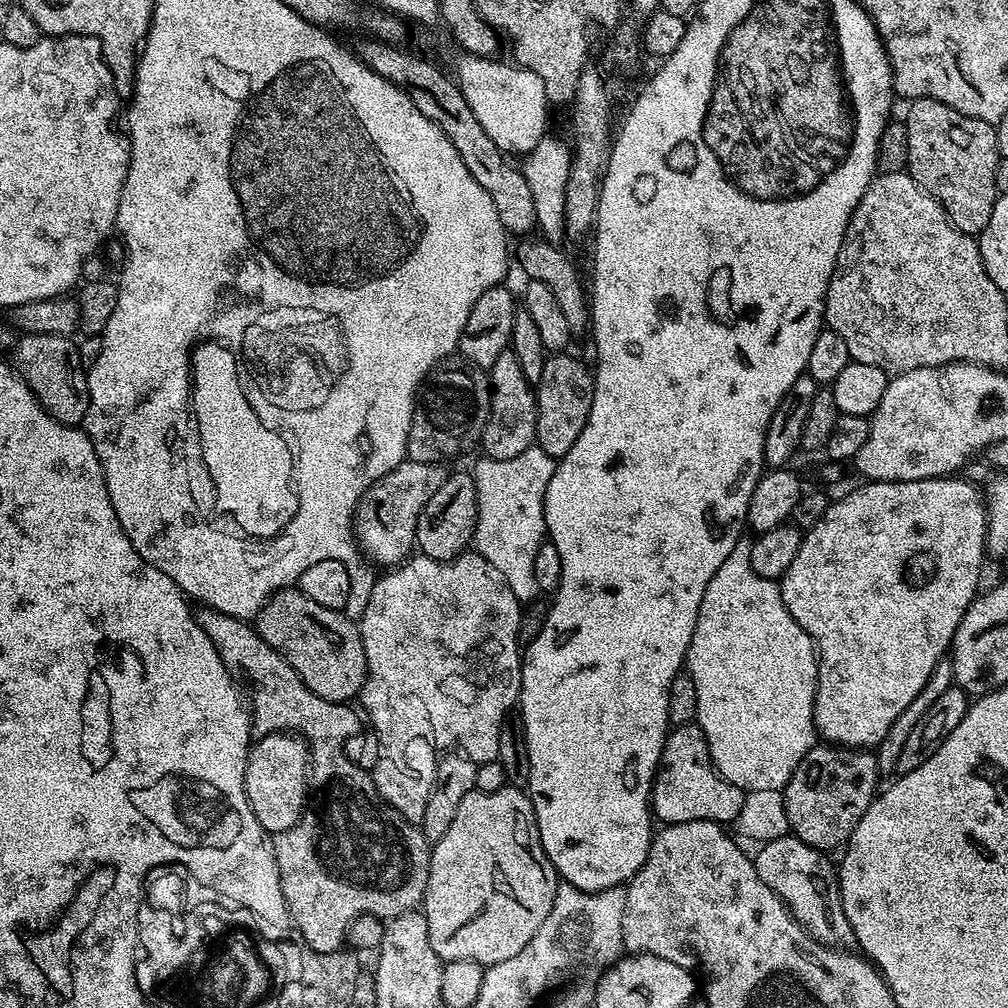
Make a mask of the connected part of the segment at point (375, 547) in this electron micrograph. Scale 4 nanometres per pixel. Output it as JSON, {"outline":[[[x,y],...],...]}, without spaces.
{"outline":[[[405,459],[390,474],[386,474],[368,493],[360,499],[354,517],[354,539],[361,553],[369,556],[373,565],[399,566],[413,555],[416,548],[416,523],[438,486],[448,475],[449,469],[443,463],[423,464]]]}

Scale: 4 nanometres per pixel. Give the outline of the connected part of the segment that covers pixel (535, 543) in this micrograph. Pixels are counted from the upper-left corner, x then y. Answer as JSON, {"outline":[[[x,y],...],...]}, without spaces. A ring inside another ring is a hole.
{"outline":[[[534,444],[515,458],[481,457],[472,469],[478,494],[478,518],[473,547],[477,555],[486,558],[494,566],[494,570],[498,570],[508,589],[522,604],[535,601],[535,597],[540,594],[534,578],[534,560],[546,540],[545,492],[556,465],[555,457]]]}

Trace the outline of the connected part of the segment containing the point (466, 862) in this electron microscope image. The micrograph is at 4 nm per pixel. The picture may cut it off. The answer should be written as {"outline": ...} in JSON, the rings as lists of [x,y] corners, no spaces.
{"outline":[[[505,786],[493,792],[473,790],[470,794],[466,794],[466,798],[462,798],[462,803],[459,804],[458,810],[454,813],[454,818],[450,821],[446,834],[442,834],[442,838],[431,845],[430,851],[432,857],[428,867],[428,881],[424,891],[422,911],[426,918],[426,930],[430,936],[430,946],[434,946],[434,954],[438,954],[438,958],[442,962],[469,960],[485,966],[506,962],[506,958],[514,958],[514,954],[522,954],[522,950],[526,950],[530,938],[534,938],[534,934],[538,934],[538,926],[542,926],[542,922],[546,922],[546,914],[550,914],[550,906],[554,906],[554,894],[558,883],[554,866],[550,862],[546,850],[542,850],[534,806],[527,791]]]}

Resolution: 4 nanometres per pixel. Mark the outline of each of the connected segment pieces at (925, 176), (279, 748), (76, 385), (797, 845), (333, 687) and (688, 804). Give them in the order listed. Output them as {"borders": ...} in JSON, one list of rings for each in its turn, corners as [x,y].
{"borders":[[[[914,100],[907,107],[906,123],[910,138],[906,169],[908,175],[914,177],[918,186],[930,193],[944,207],[944,212],[952,220],[953,226],[962,230],[967,236],[979,237],[986,222],[990,222],[990,214],[994,210],[994,202],[998,195],[994,182],[998,159],[995,127],[985,120],[958,114],[958,110],[937,100]]],[[[272,732],[259,737],[249,749],[244,785],[247,801],[259,824],[269,835],[285,832],[300,820],[308,802],[310,753],[301,737]]],[[[24,334],[17,339],[14,345],[16,360],[14,367],[20,373],[20,377],[30,386],[30,390],[38,398],[38,402],[58,422],[73,426],[83,425],[88,413],[88,374],[80,361],[79,347],[71,344],[73,341],[67,336],[55,336],[54,334]]],[[[791,834],[782,838],[763,841],[754,852],[754,863],[758,878],[778,894],[788,913],[802,924],[819,944],[848,946],[853,943],[852,927],[842,910],[840,882],[837,869],[827,860],[819,848],[811,848],[797,836]]],[[[293,586],[276,592],[264,603],[264,608],[256,615],[254,627],[256,633],[302,678],[307,688],[318,694],[318,698],[329,700],[332,704],[343,704],[355,701],[360,691],[364,689],[368,667],[360,630],[357,621],[345,615],[343,611],[318,606],[314,598],[306,598],[306,594],[302,594],[299,587]]],[[[696,723],[673,727],[664,739],[664,749],[656,776],[652,780],[650,803],[653,817],[661,825],[695,820],[715,820],[724,826],[735,821],[738,810],[742,810],[744,792],[728,780],[722,779],[717,772],[706,738]]]]}

